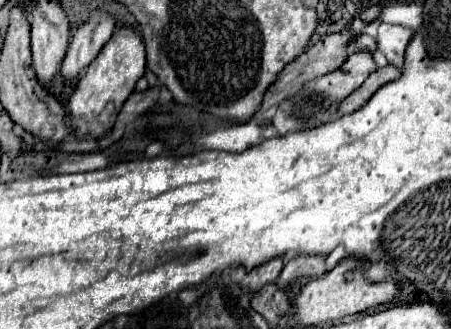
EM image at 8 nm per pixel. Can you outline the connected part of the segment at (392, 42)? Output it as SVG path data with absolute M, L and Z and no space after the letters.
M379 23L379 35L377 35L377 51L385 55L385 59L401 67L403 65L403 55L409 39L413 37L413 29L401 27L401 25L391 25L391 23Z

